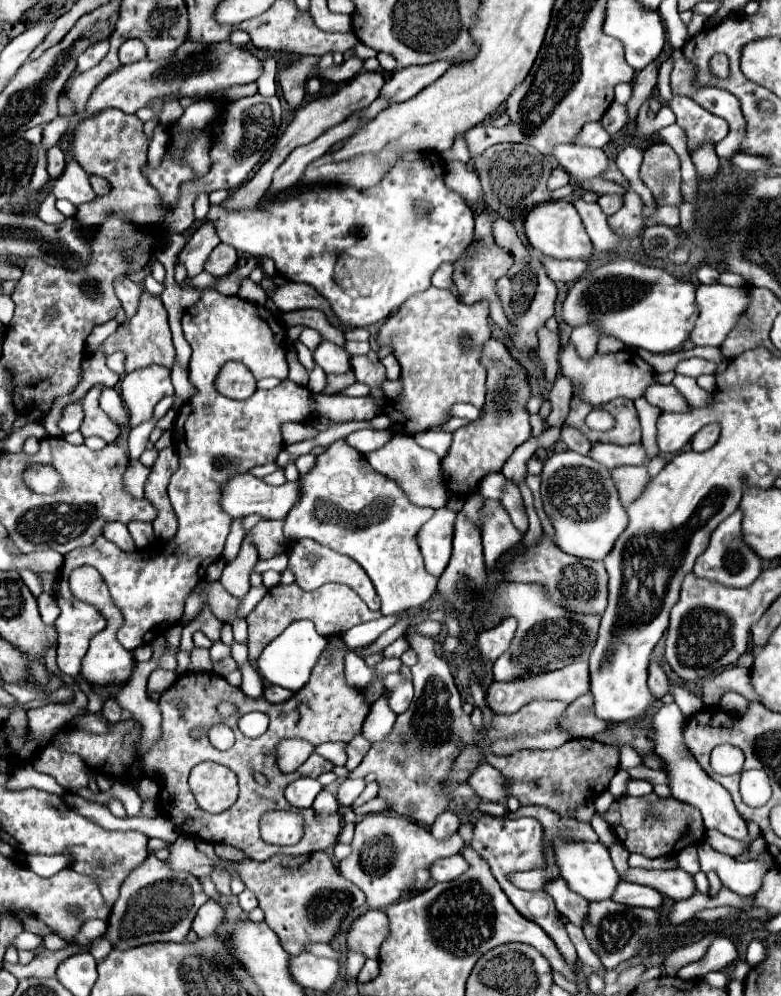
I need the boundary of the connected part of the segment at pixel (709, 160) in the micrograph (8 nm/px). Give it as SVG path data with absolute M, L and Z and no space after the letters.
M704 143L698 149L692 151L692 161L696 165L696 171L700 177L710 181L718 173L718 155L714 151L714 143Z

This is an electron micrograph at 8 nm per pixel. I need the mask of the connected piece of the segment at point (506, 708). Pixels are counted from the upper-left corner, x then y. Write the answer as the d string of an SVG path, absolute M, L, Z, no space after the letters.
M570 663L570 667L548 671L546 675L534 675L534 679L522 679L522 683L492 683L486 693L486 703L494 715L512 715L522 709L526 703L534 699L556 699L564 703L572 703L582 693L590 691L590 677L588 677L588 663Z

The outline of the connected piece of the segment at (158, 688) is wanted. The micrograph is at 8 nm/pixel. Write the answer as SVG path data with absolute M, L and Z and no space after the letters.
M156 669L152 671L150 679L148 679L148 685L146 685L146 693L152 695L152 693L162 693L164 689L168 689L172 685L172 673L166 671L166 669Z

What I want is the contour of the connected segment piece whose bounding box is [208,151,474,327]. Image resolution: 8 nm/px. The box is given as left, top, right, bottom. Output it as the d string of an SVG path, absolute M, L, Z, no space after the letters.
M422 151L418 155L418 159L414 159L412 163L406 161L396 161L388 173L382 177L380 183L376 183L374 187L368 189L358 189L354 185L344 185L344 183L316 183L316 185L306 185L306 187L290 187L284 193L280 193L278 197L264 197L260 199L260 203L254 209L228 209L222 205L210 205L208 211L208 221L214 223L216 233L220 237L222 243L232 245L236 251L244 251L248 255L256 255L256 257L270 257L276 263L276 271L286 277L288 281L300 281L300 283L308 283L312 285L328 303L332 309L332 315L336 319L338 325L344 327L368 327L374 323L384 321L394 309L398 309L404 301L408 301L412 295L422 293L430 287L430 277L434 275L434 271L442 265L442 263L456 263L460 259L460 255L466 253L466 249L474 243L474 213L472 209L466 205L464 197L454 193L446 183L444 183L444 161L440 161L440 157L432 151Z

